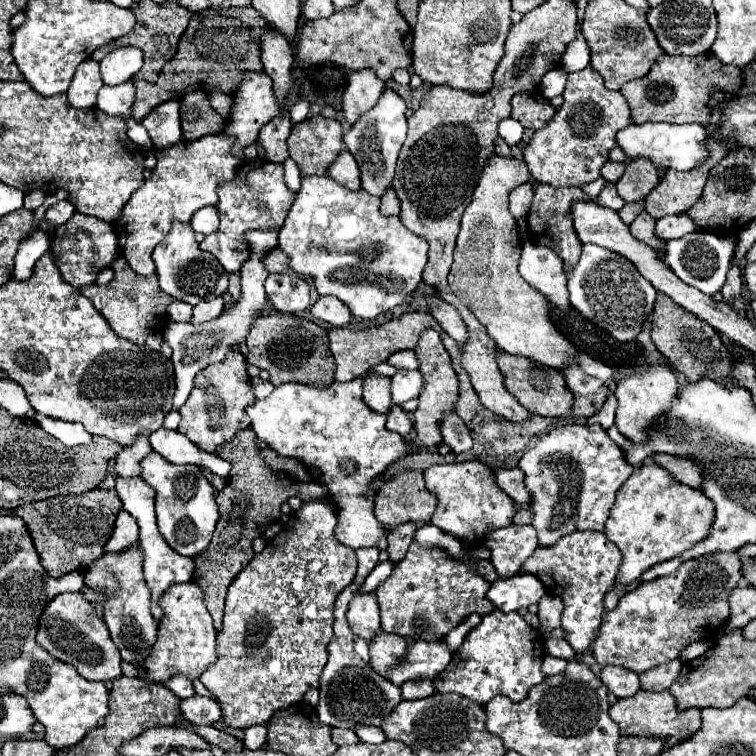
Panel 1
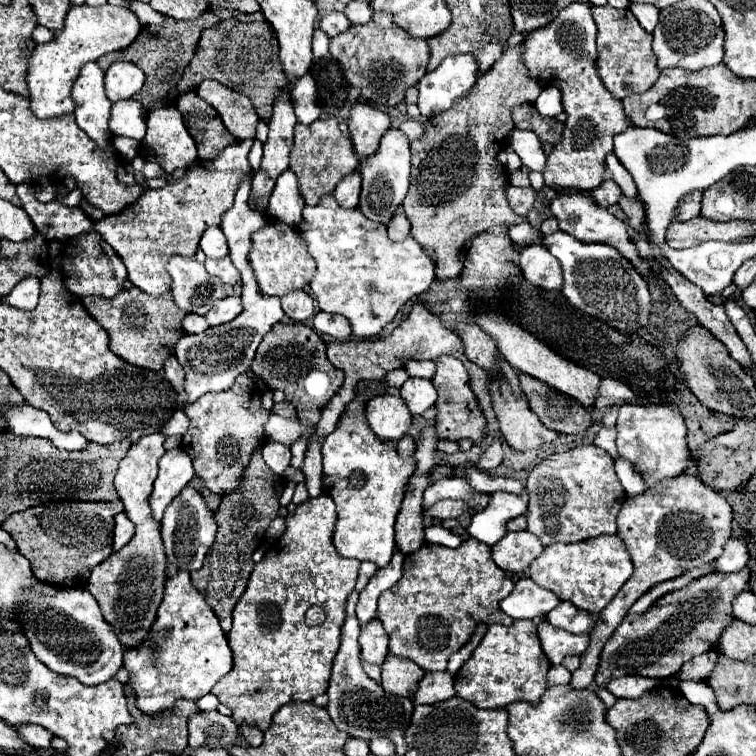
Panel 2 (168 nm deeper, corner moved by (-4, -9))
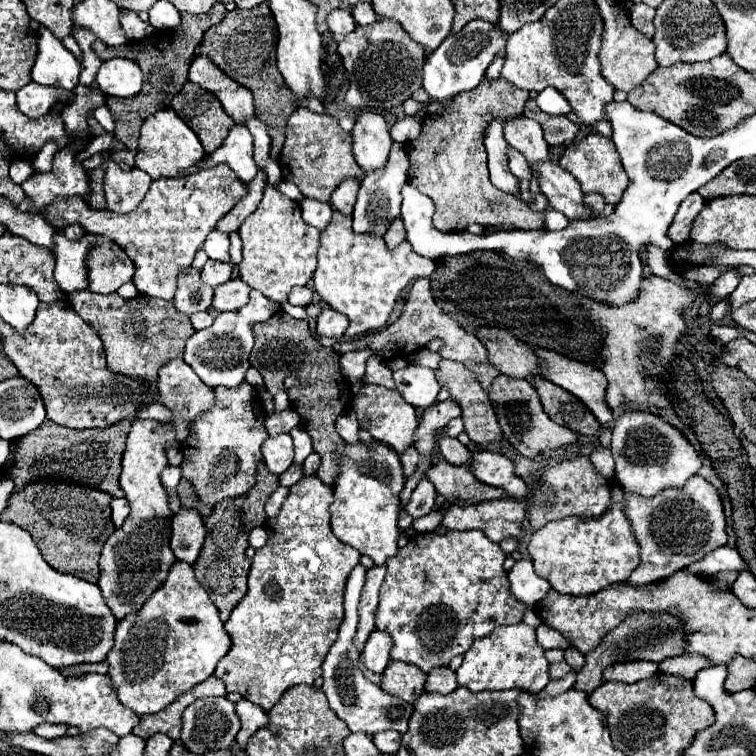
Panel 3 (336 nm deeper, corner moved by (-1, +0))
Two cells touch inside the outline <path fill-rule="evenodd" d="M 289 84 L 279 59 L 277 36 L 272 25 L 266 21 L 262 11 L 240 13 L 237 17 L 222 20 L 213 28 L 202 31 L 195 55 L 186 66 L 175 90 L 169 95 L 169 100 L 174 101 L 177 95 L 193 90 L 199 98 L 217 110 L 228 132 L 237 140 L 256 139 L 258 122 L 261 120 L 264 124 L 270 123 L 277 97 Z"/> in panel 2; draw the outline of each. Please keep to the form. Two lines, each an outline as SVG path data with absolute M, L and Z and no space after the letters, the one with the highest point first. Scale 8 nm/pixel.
M262 11L240 13L237 17L222 20L213 28L202 31L195 55L169 95L169 100L174 101L177 95L189 90L196 91L201 82L207 79L217 80L250 97L259 121L270 123L277 97L291 83L282 69L275 31Z
M212 79L201 82L195 92L217 110L228 132L237 140L256 139L259 116L250 97Z

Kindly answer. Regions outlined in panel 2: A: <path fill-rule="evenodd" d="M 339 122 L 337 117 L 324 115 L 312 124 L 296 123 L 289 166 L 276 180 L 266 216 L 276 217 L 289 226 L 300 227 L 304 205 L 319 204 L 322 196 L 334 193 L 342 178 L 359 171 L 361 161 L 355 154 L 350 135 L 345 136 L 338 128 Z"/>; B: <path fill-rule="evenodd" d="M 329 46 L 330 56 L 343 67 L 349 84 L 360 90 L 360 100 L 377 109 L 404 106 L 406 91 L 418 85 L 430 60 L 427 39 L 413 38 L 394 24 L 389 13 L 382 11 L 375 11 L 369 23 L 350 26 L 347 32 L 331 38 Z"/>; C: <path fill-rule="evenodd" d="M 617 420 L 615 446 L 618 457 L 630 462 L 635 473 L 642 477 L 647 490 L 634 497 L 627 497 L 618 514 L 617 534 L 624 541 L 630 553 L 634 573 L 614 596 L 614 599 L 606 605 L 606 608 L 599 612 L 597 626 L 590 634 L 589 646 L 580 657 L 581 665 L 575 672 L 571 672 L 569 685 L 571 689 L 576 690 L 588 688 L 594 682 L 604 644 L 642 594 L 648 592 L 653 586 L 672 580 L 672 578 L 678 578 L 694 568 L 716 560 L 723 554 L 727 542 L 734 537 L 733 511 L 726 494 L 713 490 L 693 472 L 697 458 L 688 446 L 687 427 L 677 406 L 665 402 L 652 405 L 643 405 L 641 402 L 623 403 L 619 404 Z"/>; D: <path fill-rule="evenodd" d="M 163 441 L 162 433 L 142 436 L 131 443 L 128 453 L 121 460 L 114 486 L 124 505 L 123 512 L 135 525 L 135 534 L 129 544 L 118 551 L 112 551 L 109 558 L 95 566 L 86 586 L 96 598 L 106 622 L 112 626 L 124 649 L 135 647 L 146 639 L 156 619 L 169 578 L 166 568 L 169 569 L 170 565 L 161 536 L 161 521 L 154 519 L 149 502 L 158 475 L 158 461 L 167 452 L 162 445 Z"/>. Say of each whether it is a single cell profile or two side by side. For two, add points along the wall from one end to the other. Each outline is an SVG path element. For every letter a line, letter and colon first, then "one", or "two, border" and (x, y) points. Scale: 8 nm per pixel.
A: two, border (288, 169), (296, 178), (299, 194), (305, 204)
B: one
C: two, border (692, 472), (684, 472), (673, 478), (667, 478), (652, 488), (647, 489)
D: one

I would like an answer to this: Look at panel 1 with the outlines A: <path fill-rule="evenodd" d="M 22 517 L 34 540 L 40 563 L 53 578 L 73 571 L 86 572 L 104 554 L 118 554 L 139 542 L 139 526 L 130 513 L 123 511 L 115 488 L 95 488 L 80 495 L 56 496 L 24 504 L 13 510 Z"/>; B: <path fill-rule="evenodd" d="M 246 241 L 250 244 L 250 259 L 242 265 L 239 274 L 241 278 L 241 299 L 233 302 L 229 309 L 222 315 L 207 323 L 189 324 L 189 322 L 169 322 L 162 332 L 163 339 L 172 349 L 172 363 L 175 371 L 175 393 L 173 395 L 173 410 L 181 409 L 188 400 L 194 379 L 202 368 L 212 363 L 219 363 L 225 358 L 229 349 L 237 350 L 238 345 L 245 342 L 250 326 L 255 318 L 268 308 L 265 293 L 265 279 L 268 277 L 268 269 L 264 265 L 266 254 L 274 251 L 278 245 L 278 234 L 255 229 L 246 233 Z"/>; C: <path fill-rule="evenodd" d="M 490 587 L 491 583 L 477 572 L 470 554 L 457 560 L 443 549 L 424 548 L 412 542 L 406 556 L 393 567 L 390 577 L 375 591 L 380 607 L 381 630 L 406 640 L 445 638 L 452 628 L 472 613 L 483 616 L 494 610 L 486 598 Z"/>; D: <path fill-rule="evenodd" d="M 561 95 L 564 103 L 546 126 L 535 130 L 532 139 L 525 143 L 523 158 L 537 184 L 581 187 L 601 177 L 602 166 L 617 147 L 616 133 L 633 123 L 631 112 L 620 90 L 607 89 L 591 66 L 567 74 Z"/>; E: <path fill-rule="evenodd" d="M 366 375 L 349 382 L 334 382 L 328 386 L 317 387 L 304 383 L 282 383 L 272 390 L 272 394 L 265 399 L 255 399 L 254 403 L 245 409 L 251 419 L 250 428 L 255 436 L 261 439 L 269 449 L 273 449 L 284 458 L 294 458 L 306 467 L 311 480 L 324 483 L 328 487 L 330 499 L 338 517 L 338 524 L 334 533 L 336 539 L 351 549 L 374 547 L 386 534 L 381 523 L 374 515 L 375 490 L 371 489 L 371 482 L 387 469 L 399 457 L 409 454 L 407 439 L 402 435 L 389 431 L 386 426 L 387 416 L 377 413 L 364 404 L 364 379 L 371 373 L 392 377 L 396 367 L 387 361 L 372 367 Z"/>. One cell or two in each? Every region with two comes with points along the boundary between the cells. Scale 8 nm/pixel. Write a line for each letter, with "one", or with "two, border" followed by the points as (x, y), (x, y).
A: two, border (122, 510), (116, 515), (111, 535), (103, 547), (105, 553)
B: one
C: one
D: one
E: one

